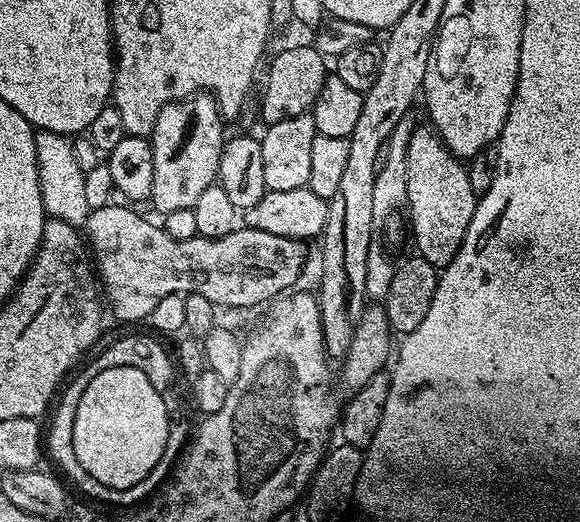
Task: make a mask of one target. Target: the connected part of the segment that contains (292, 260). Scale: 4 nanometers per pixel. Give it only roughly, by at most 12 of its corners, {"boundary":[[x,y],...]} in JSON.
{"boundary":[[94,206],[85,233],[108,306],[148,318],[171,294],[217,307],[295,285],[308,246],[248,225],[173,238]]}

